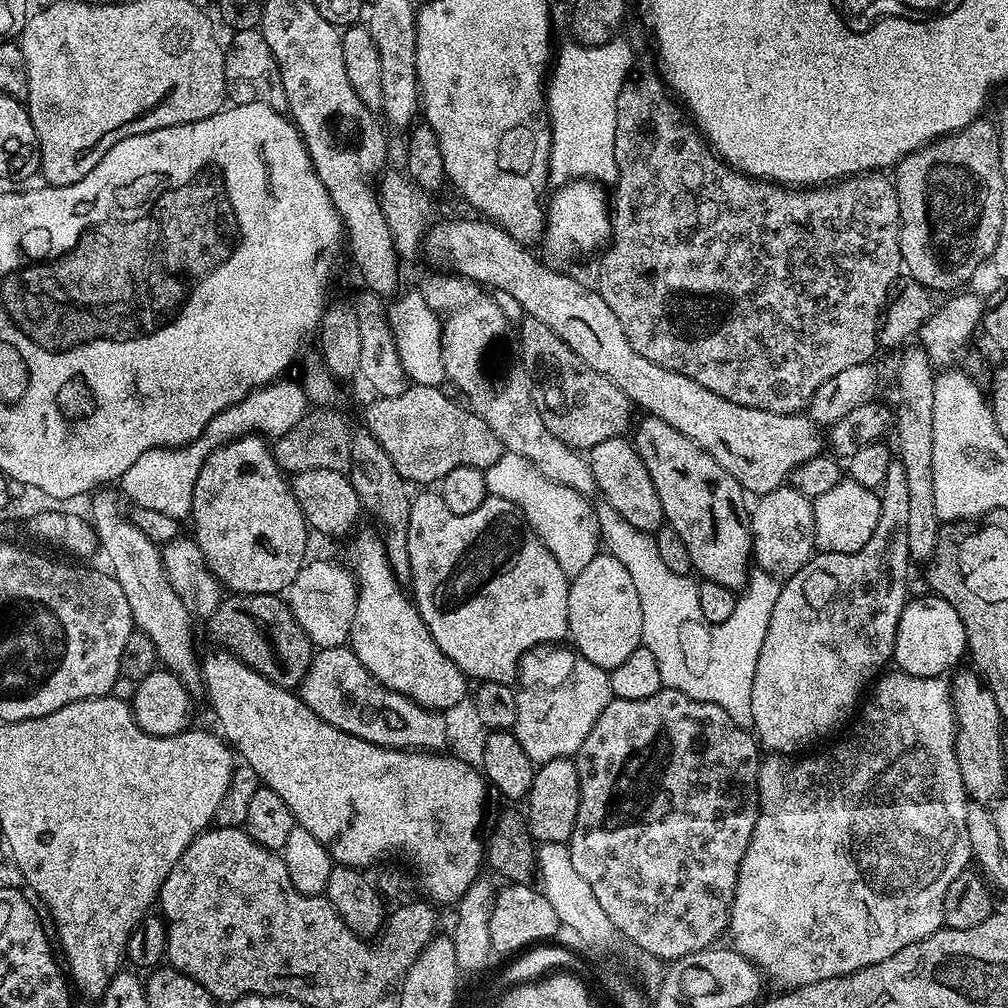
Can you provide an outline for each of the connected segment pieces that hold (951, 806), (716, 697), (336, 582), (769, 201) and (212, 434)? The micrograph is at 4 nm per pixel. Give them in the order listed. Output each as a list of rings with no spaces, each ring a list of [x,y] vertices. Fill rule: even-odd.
[[[899,670],[893,673],[893,676],[881,675],[867,693],[868,701],[867,696],[863,701],[864,717],[852,736],[838,741],[833,748],[817,756],[768,754],[760,761],[756,783],[760,813],[750,846],[740,863],[727,935],[732,936],[731,947],[751,960],[765,977],[771,980],[772,976],[774,983],[781,984],[781,989],[791,990],[810,982],[849,976],[851,972],[874,966],[874,962],[882,962],[882,958],[890,958],[890,954],[898,954],[898,950],[902,950],[902,946],[910,946],[910,942],[918,942],[934,934],[944,924],[944,899],[946,890],[950,890],[950,882],[954,882],[954,878],[973,863],[970,830],[966,828],[970,801],[962,786],[962,774],[958,774],[956,715],[952,709],[951,687],[938,676],[906,676]]]
[[[597,503],[594,511],[601,545],[608,554],[626,566],[638,590],[642,608],[642,644],[650,650],[650,654],[654,654],[658,662],[658,674],[662,674],[663,687],[678,690],[698,702],[722,706],[722,710],[726,710],[726,714],[730,714],[738,726],[751,729],[750,690],[754,686],[754,666],[758,666],[758,654],[762,654],[762,642],[766,642],[766,626],[770,626],[770,613],[774,610],[774,602],[778,602],[781,581],[769,572],[753,571],[739,593],[734,614],[730,614],[726,622],[711,624],[706,622],[698,606],[697,581],[691,575],[674,574],[674,570],[664,565],[658,554],[655,535],[634,530],[634,526],[630,526],[630,522],[626,522],[626,518],[622,518],[622,514],[618,514],[618,510],[609,504]]]
[[[309,559],[286,590],[288,608],[298,626],[306,630],[317,649],[339,648],[349,643],[356,609],[356,578],[343,563]],[[341,564],[341,565],[340,565]]]
[[[652,72],[633,75],[618,94],[618,122],[614,122],[614,158],[618,169],[614,185],[616,197],[613,195],[610,200],[612,235],[607,245],[608,253],[600,264],[599,294],[606,306],[614,310],[622,326],[622,334],[626,334],[630,346],[634,346],[642,358],[650,358],[658,362],[658,366],[666,366],[666,370],[686,374],[686,378],[694,378],[698,386],[706,386],[706,390],[714,390],[714,394],[730,398],[730,402],[738,402],[738,406],[799,413],[807,409],[810,398],[814,398],[814,392],[822,386],[822,382],[826,382],[826,378],[834,378],[834,374],[850,370],[850,366],[867,364],[878,352],[882,313],[902,276],[900,207],[896,185],[879,171],[849,176],[823,186],[798,189],[746,176],[735,168],[729,168],[712,151],[693,121],[682,111],[681,105],[670,95],[663,79]]]
[[[281,378],[274,384],[256,388],[234,406],[222,410],[208,423],[200,437],[183,448],[155,448],[146,450],[142,458],[134,458],[134,466],[130,466],[122,478],[123,495],[131,503],[133,500],[136,508],[159,510],[161,514],[170,514],[170,518],[179,521],[191,517],[194,482],[198,482],[198,474],[214,449],[252,433],[267,434],[272,438],[281,436],[286,434],[286,430],[298,426],[300,419],[309,412],[310,401],[303,387],[288,379]]]

